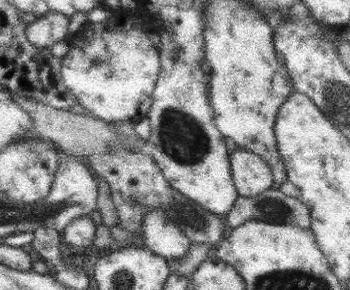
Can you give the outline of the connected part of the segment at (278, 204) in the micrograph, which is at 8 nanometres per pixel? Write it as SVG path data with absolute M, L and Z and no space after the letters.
M270 188L254 197L240 196L237 206L225 217L229 230L240 227L250 219L268 223L292 223L313 229L312 210L300 197L291 197L280 189Z

